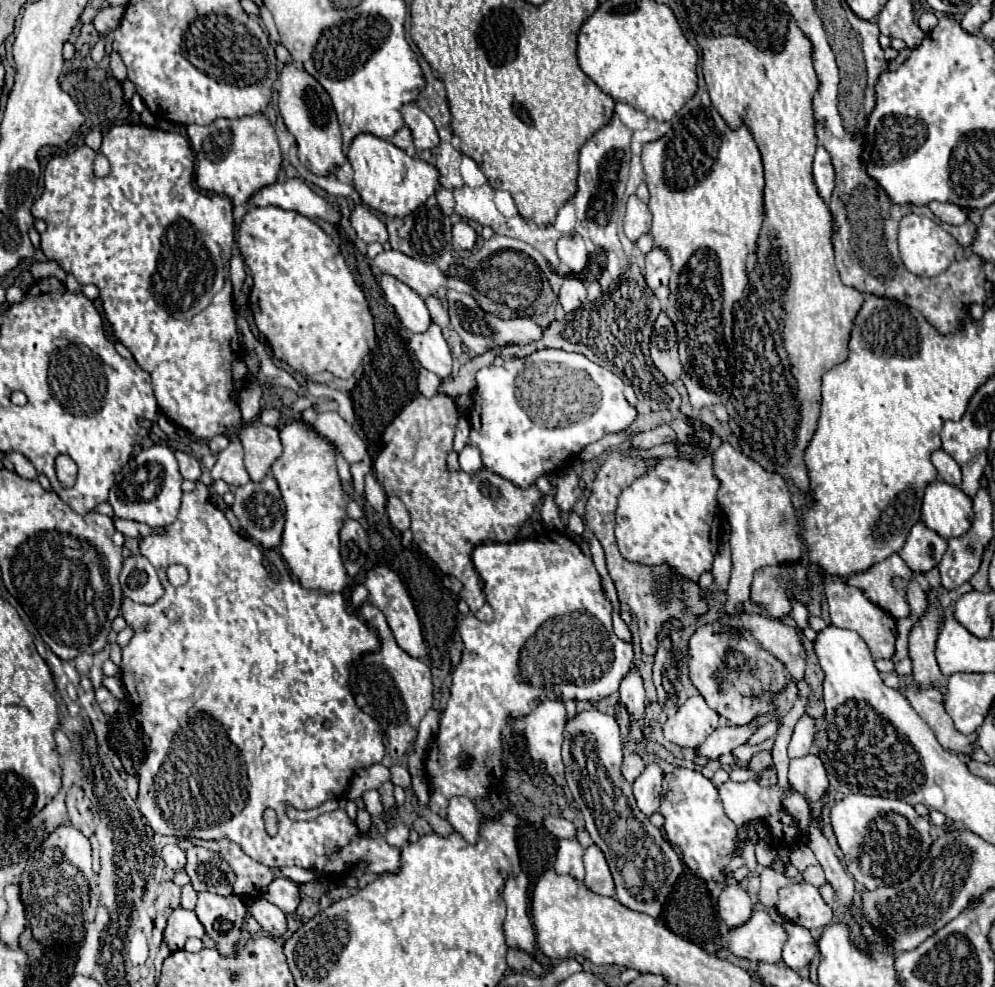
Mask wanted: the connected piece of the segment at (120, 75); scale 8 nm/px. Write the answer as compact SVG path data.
M115 50L111 52L111 72L113 72L113 76L115 76L119 82L125 82L125 80L127 80L127 68L125 68L121 56L119 56Z

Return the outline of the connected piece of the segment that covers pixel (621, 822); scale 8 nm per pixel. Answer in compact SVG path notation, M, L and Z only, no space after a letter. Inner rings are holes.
M599 710L577 712L563 730L563 764L567 786L585 818L585 828L603 850L611 868L617 900L637 912L659 918L661 908L683 872L683 862L649 818L637 810L631 784L621 776L623 740L613 716Z

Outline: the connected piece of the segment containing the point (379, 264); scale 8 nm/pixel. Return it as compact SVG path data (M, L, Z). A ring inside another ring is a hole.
M397 250L381 252L371 260L371 266L381 274L395 276L423 298L429 294L439 294L447 284L447 276L435 264L413 260L411 256L405 256Z

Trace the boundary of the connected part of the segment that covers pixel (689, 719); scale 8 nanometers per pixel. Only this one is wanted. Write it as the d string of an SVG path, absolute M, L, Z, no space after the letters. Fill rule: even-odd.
M701 694L687 698L675 716L665 722L665 736L679 746L697 748L719 726L719 714L711 710Z

